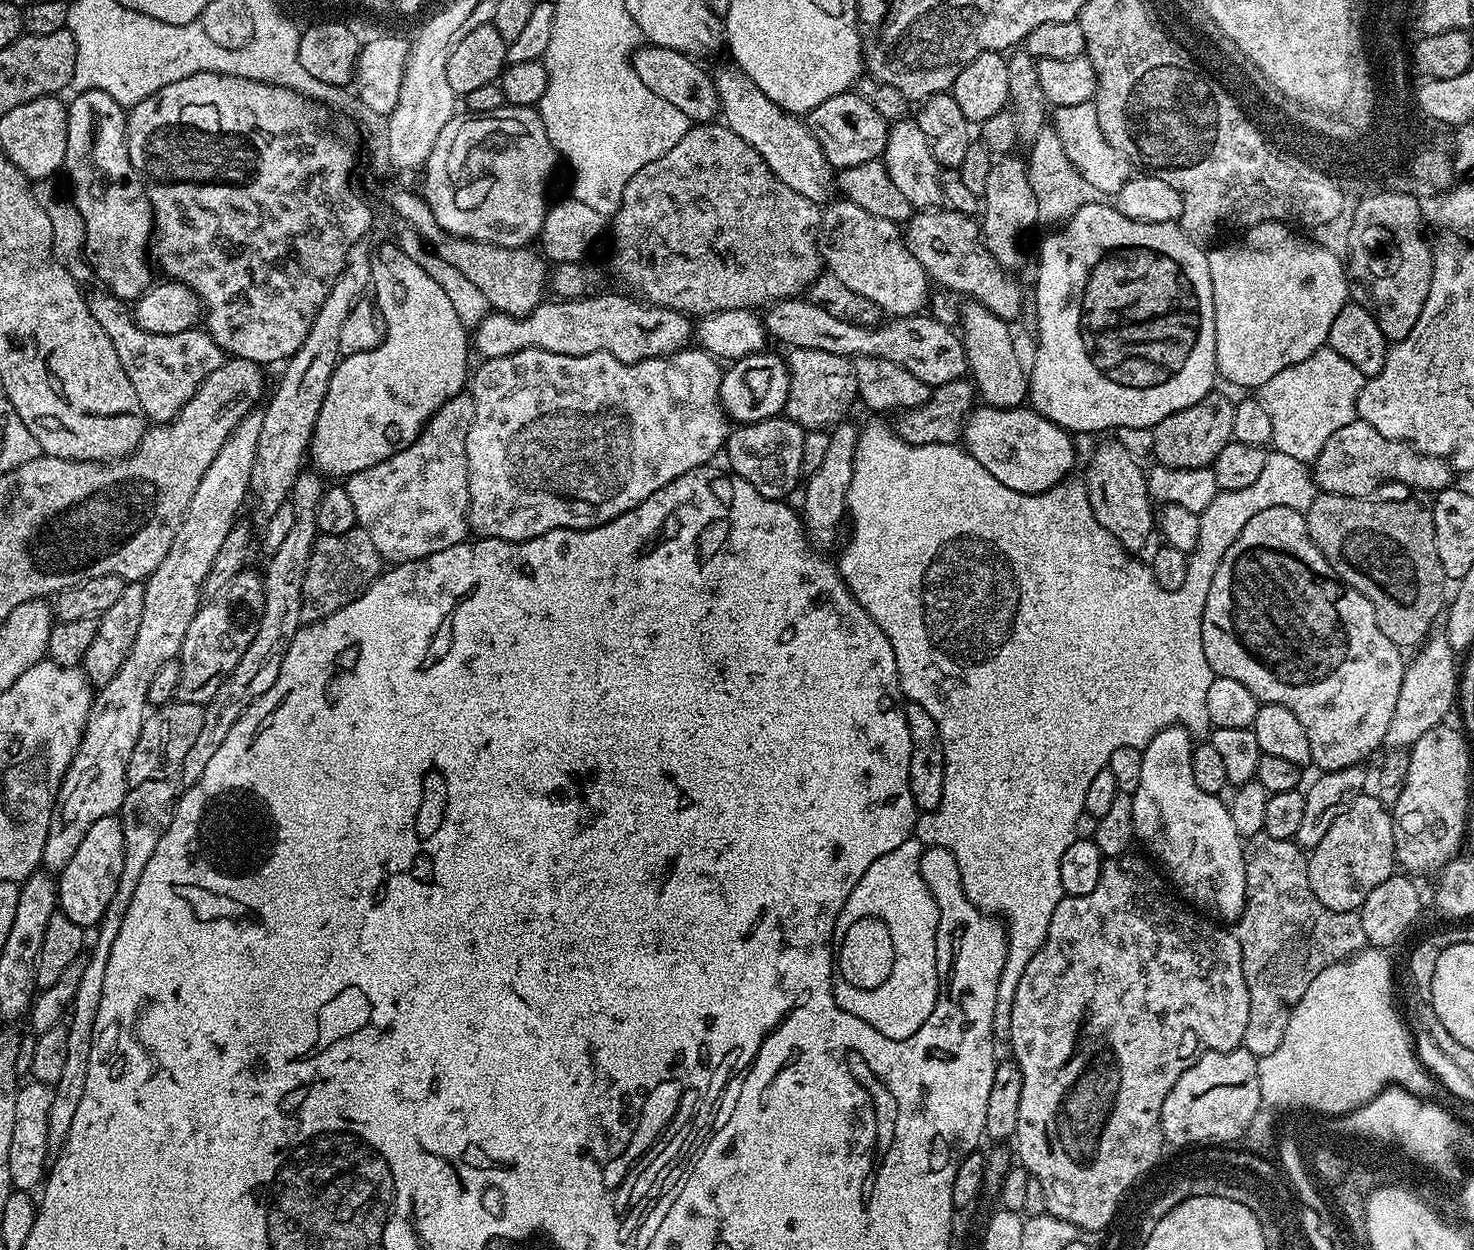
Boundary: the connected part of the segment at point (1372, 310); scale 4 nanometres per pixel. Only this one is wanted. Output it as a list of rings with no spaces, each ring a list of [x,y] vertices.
[[[1376,191],[1371,195],[1357,199],[1352,213],[1352,239],[1346,257],[1346,275],[1348,277],[1348,294],[1351,303],[1361,304],[1378,322],[1378,330],[1390,342],[1404,340],[1410,330],[1414,330],[1414,322],[1418,322],[1418,314],[1422,314],[1422,306],[1426,306],[1426,294],[1430,294],[1430,278],[1432,277],[1433,249],[1424,241],[1424,228],[1420,225],[1420,204],[1417,197],[1408,193]]]

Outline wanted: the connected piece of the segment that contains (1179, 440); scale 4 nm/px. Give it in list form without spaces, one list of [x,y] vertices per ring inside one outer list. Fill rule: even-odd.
[[[1213,390],[1206,398],[1194,402],[1194,406],[1186,406],[1155,421],[1151,425],[1155,463],[1167,468],[1207,468],[1212,465],[1222,446],[1233,440],[1235,409],[1233,397],[1223,396],[1219,390]]]

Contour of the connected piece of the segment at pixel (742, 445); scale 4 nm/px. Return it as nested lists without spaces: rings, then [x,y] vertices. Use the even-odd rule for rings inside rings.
[[[783,414],[771,416],[762,422],[733,427],[728,433],[726,445],[727,467],[735,475],[750,482],[758,494],[771,500],[784,500],[795,490],[796,483],[798,488],[802,480],[800,467],[804,434],[805,429]]]

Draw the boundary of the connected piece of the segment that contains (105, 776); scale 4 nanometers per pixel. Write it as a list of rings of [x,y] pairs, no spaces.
[[[254,410],[234,426],[234,430],[222,442],[222,450],[210,462],[210,470],[202,474],[202,482],[198,482],[198,490],[194,490],[194,498],[190,498],[190,506],[186,506],[186,514],[166,558],[147,577],[144,584],[146,602],[142,606],[142,623],[138,625],[138,638],[134,638],[134,646],[130,646],[130,654],[126,662],[106,682],[104,688],[95,693],[92,709],[88,715],[88,721],[84,727],[84,733],[80,739],[78,750],[70,762],[70,766],[64,775],[64,781],[60,783],[60,789],[56,795],[56,805],[50,818],[50,830],[46,834],[46,846],[42,850],[41,865],[53,874],[63,872],[64,868],[74,858],[82,838],[86,838],[86,830],[98,822],[98,818],[115,816],[120,811],[124,795],[128,793],[127,768],[134,746],[138,743],[138,736],[142,733],[145,717],[150,712],[148,703],[148,691],[154,674],[166,662],[177,659],[182,650],[182,638],[186,638],[186,630],[194,618],[194,614],[202,603],[202,589],[206,574],[210,574],[210,565],[213,564],[218,550],[222,550],[222,542],[226,542],[226,534],[237,524],[240,507],[249,499],[251,486],[251,471],[254,469],[255,454],[258,453],[258,438],[262,436],[264,412]]]

